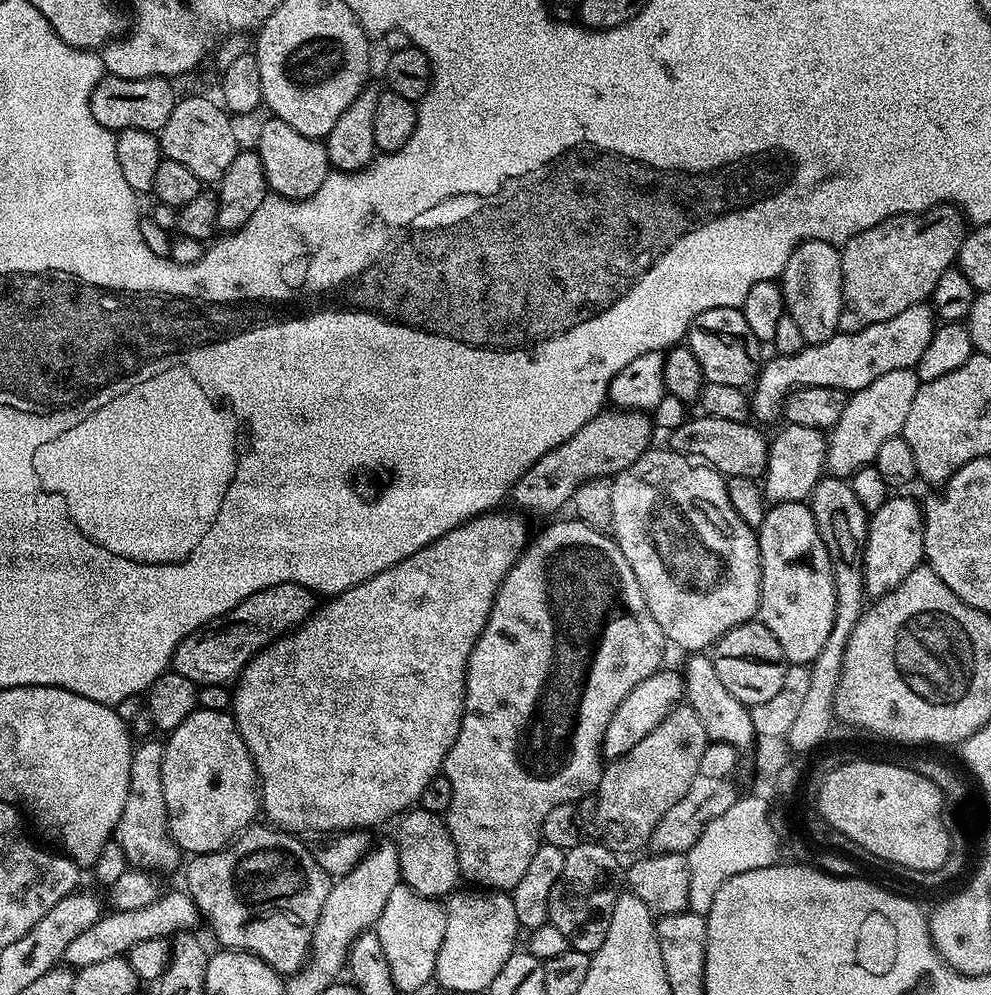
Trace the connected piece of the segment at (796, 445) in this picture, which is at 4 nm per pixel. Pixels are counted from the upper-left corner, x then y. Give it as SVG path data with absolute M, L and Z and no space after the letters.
M785 423L783 427L784 429L776 437L771 437L768 446L768 464L764 467L764 475L762 477L764 498L769 505L781 504L782 502L807 501L811 497L814 486L826 472L828 441L825 433L819 428L798 426L797 424Z

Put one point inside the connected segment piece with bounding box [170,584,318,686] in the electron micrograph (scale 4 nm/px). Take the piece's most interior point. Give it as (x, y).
(216, 653)

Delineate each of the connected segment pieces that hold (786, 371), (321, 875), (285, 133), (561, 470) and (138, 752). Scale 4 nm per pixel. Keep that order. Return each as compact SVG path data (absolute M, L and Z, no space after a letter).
M925 302L910 306L910 310L902 310L902 314L894 314L894 318L886 318L886 322L866 326L866 330L861 332L837 331L826 342L807 345L798 350L798 354L773 355L773 360L763 361L751 389L752 416L757 421L779 417L784 410L784 399L789 392L798 388L822 386L851 394L870 386L874 378L890 374L890 370L915 368L926 346L930 346L930 338L936 333L937 327L938 317L931 303Z
M249 826L232 841L226 848L219 848L216 852L201 852L193 855L192 860L183 869L186 891L192 897L192 901L196 904L197 910L200 911L201 917L212 927L212 932L216 935L216 940L221 949L231 950L233 952L249 952L252 956L258 957L262 962L266 962L275 972L281 974L295 974L304 967L312 946L312 935L316 929L316 924L320 920L322 908L326 906L326 898L328 892L332 889L333 881L322 870L322 866L318 866L318 862L312 856L312 849L306 843L303 844L299 835L285 832L275 826L267 826L268 828L256 828L257 826Z
M268 118L261 126L254 151L262 158L269 189L287 200L305 200L318 194L318 186L326 182L330 171L328 150L321 141L306 138L306 134L298 134L294 126L286 126L286 122L275 118Z
M602 410L590 418L590 422L586 422L586 426L574 434L574 438L566 438L566 442L562 442L562 446L554 446L550 454L542 454L542 458L538 458L538 462L534 462L534 466L530 466L522 478L518 478L512 487L510 500L521 508L521 513L533 512L536 516L548 516L558 511L563 504L565 507L582 482L599 476L615 478L648 451L653 443L653 421L643 412L608 411Z
M141 739L133 747L126 806L122 806L122 818L116 824L114 839L122 846L131 867L161 874L160 872L172 872L176 867L179 869L182 853L168 834L166 794L162 794L162 758L165 741L156 739Z

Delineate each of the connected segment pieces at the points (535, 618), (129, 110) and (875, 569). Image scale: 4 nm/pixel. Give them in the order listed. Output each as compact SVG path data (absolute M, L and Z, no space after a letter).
M569 518L560 520L531 537L524 553L512 563L512 568L506 574L494 598L490 618L468 659L468 673L464 679L464 714L460 718L460 729L454 738L454 746L450 746L442 769L443 775L448 776L453 787L446 823L458 854L460 875L465 881L473 880L476 883L473 885L484 890L510 890L518 886L518 878L526 874L526 868L534 858L534 850L538 850L542 842L546 814L550 814L554 806L587 801L599 788L604 773L600 743L606 734L606 726L610 726L610 718L614 718L618 702L622 702L622 698L626 698L626 694L630 694L638 682L661 671L664 648L666 649L666 641L662 626L654 622L654 614L650 614L650 606L646 606L642 586L638 586L638 578L634 578L630 562L626 562L626 554L622 554L615 539L607 531L591 528L578 519Z
M104 75L94 86L90 98L90 110L94 114L94 122L112 129L119 134L126 128L146 130L159 134L162 126L170 118L170 110L174 110L178 93L172 89L173 81L163 76L150 78L118 78Z
M892 494L868 517L868 537L864 543L864 595L879 598L892 592L924 560L924 509L921 501L904 494Z

